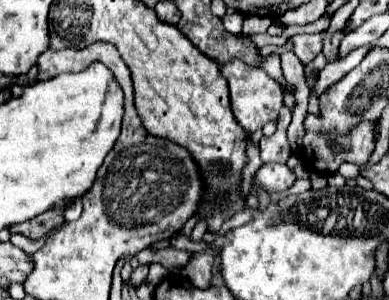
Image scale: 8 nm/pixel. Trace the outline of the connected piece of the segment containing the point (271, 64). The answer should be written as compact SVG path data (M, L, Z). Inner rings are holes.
M270 55L270 57L262 57L264 63L262 63L262 69L282 86L283 90L287 87L287 81L282 74L280 57L278 55Z

